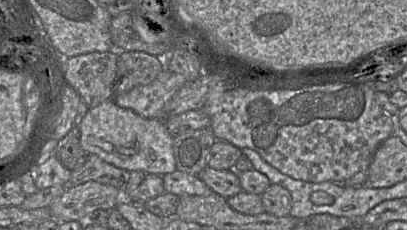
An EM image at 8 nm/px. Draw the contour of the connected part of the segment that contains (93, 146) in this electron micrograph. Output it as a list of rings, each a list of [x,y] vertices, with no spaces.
[[[113,99],[89,108],[79,125],[79,131],[80,144],[86,153],[95,154],[118,168],[157,175],[172,173],[177,169],[173,136],[165,120],[144,118],[131,109],[119,107]]]

